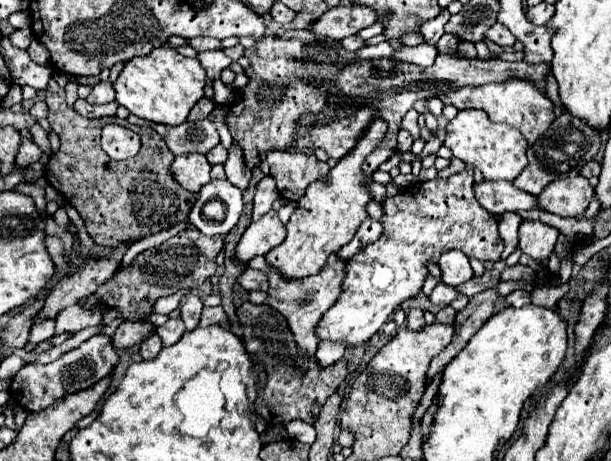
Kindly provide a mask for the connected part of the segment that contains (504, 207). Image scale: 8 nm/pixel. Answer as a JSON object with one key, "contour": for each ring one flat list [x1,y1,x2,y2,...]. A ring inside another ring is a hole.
{"contour":[[482,181,474,183,476,201,492,215,508,211,524,211,536,207,536,197,516,189,510,181]]}

